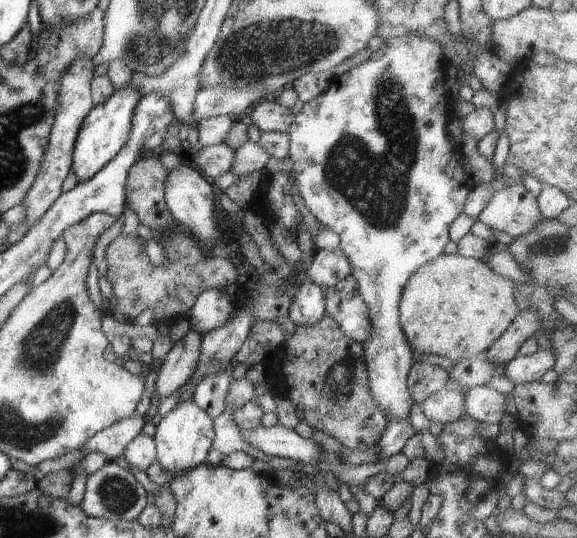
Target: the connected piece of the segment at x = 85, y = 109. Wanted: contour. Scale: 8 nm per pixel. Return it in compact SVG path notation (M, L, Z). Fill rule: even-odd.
M81 56L60 77L58 104L56 105L54 124L48 137L48 146L41 160L37 179L22 201L26 209L26 222L29 228L40 220L40 217L62 194L61 185L67 179L69 171L71 171L73 148L77 134L81 129L83 120L94 108L91 91L94 70L95 66L92 64L92 58Z

